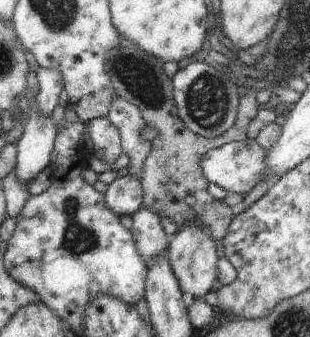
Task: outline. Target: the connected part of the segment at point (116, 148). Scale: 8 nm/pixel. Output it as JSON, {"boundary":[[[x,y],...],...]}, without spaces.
{"boundary":[[[98,117],[88,123],[88,134],[98,158],[106,162],[116,162],[123,152],[119,130],[108,117]]]}

